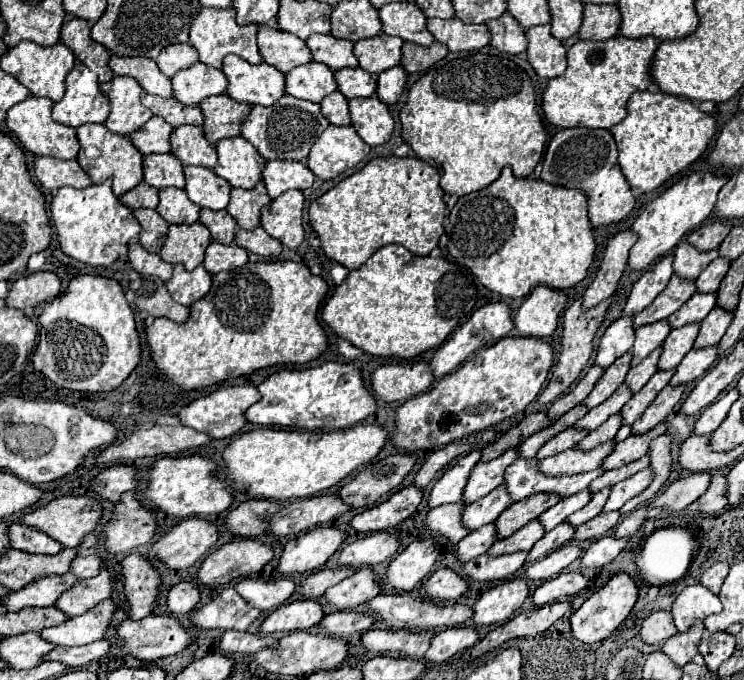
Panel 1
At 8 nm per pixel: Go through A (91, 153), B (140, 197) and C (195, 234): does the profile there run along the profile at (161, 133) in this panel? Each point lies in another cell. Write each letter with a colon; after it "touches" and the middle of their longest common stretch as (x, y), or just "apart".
A: touches (135, 146)
B: apart
C: apart

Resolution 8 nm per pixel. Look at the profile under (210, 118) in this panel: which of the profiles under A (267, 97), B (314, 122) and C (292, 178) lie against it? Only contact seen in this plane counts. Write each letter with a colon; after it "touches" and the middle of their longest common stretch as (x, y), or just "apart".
A: touches (235, 100)
B: touches (244, 119)
C: apart

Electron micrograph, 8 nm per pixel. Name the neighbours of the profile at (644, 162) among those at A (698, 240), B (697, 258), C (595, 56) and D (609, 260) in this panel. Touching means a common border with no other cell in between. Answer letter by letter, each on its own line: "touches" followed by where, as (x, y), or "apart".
A: apart
B: apart
C: touches (626, 105)
D: apart

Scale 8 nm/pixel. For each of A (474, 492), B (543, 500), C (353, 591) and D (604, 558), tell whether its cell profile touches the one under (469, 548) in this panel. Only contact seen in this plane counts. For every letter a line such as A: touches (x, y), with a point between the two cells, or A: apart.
A: apart
B: touches (496, 530)
C: apart
D: apart

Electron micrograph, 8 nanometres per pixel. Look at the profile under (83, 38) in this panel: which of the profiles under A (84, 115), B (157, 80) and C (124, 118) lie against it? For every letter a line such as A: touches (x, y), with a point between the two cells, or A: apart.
A: touches (89, 69)
B: touches (109, 66)
C: touches (106, 81)

